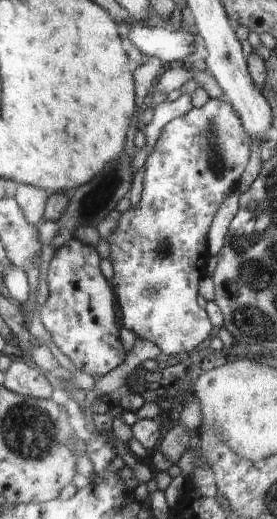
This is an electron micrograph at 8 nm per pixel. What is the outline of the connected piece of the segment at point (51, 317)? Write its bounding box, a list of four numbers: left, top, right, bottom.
[39,238,127,378]

